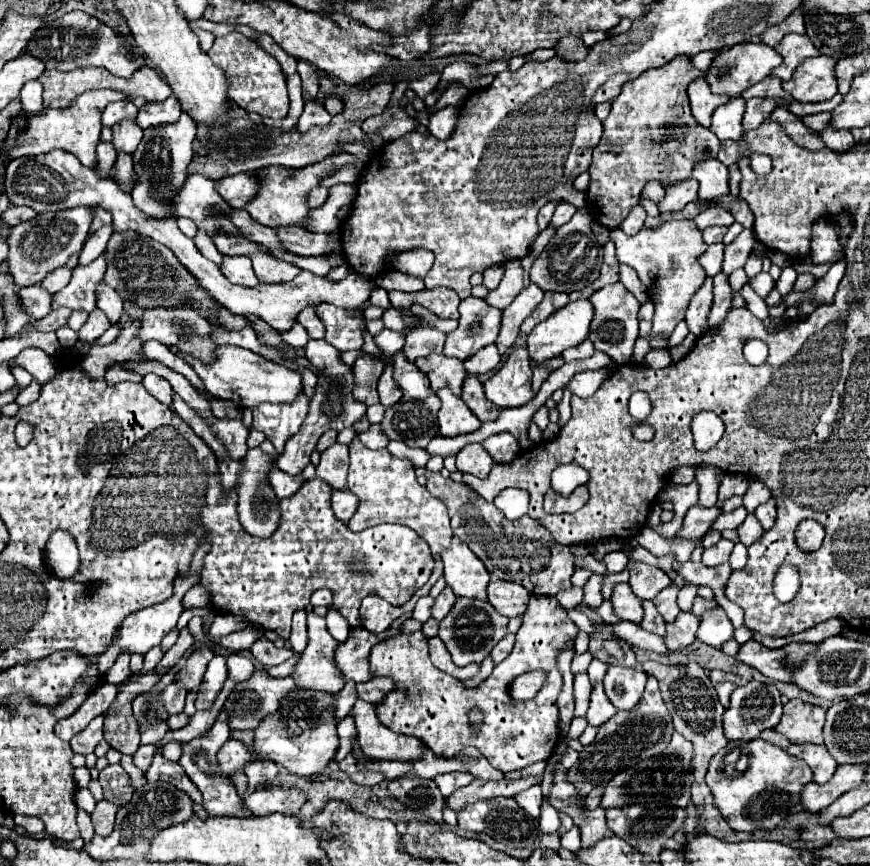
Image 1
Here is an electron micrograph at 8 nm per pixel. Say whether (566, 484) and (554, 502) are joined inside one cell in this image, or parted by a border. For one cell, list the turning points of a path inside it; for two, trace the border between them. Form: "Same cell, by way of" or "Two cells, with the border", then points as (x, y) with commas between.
Two cells, with the border (552, 489), (554, 489), (558, 494), (561, 494), (562, 496), (570, 497), (579, 487), (585, 485)

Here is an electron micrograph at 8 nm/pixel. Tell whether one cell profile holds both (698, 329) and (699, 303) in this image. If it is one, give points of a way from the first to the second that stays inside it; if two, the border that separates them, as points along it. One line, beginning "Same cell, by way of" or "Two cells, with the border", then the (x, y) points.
Same cell, by way of (693, 315)

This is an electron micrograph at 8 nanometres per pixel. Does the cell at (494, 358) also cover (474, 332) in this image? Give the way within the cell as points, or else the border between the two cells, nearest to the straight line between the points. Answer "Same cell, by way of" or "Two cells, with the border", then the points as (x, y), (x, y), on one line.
Two cells, with the border (463, 361), (470, 358), (470, 356), (476, 354), (478, 350), (481, 350), (482, 348), (489, 346), (490, 344), (496, 343)

